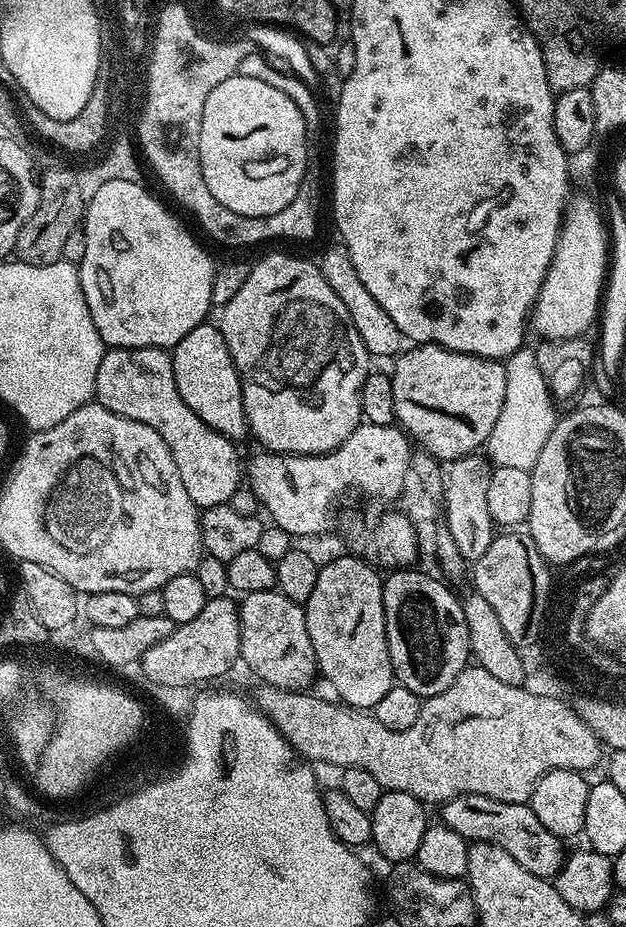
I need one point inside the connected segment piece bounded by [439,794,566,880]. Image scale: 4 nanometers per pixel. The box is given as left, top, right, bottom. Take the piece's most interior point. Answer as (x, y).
(515, 827)

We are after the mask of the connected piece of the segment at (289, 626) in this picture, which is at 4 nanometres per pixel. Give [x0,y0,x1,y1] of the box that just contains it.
[238,590,317,690]

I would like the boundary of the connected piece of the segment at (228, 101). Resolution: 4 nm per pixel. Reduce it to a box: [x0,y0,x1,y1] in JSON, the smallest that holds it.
[198,76,309,218]

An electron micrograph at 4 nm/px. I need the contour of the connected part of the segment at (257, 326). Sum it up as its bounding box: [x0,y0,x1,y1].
[218,252,370,455]

